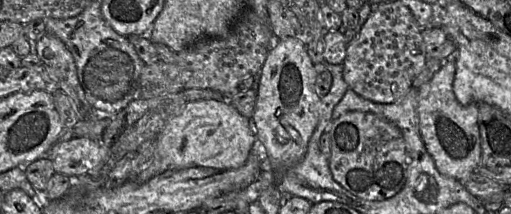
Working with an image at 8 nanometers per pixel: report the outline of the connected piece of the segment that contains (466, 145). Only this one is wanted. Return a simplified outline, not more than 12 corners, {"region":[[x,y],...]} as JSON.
{"region":[[457,49],[418,89],[419,131],[438,172],[481,160],[478,103],[453,92]]}

